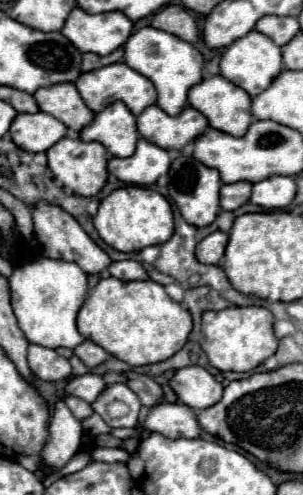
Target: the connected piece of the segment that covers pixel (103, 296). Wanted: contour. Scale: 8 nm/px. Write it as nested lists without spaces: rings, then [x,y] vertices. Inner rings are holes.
[[[102,278],[94,290],[88,294],[84,306],[78,312],[78,332],[96,344],[100,344],[106,352],[116,356],[118,360],[128,362],[130,366],[144,366],[162,362],[170,356],[174,356],[188,340],[188,334],[192,330],[192,316],[186,308],[182,308],[180,302],[174,302],[164,286],[160,286],[154,280],[132,280],[132,282],[120,282],[118,278]]]

